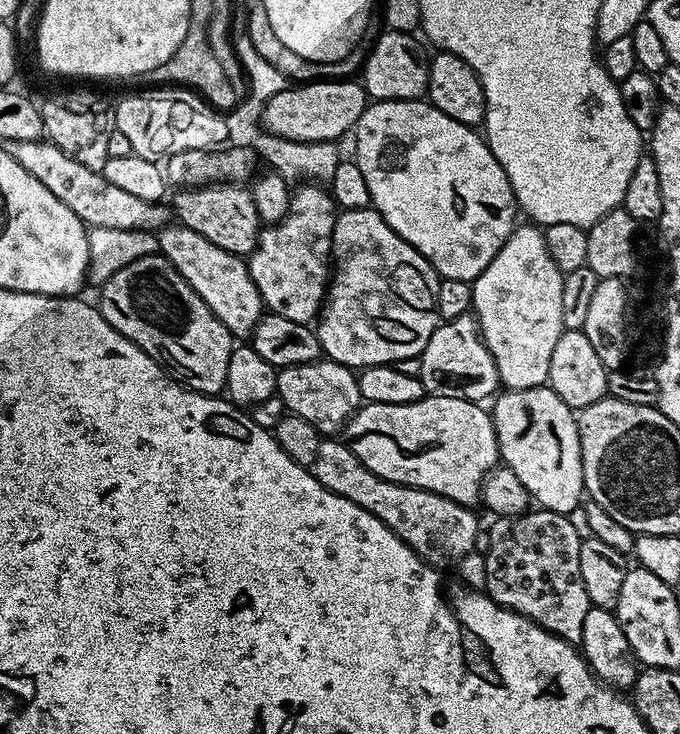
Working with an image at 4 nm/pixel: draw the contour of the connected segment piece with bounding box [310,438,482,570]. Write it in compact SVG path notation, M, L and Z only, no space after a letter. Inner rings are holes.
M340 438L321 439L318 454L310 469L312 476L334 494L362 506L378 522L385 524L410 550L419 554L425 562L437 570L451 562L459 562L475 546L475 534L482 529L476 521L473 509L467 504L459 504L442 494L430 490L411 488L405 484L395 484L378 474L374 474L349 450Z

